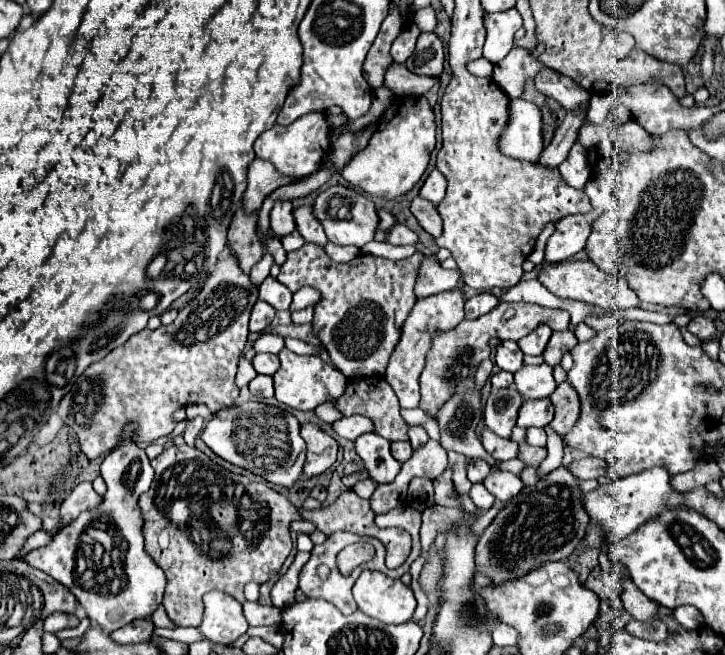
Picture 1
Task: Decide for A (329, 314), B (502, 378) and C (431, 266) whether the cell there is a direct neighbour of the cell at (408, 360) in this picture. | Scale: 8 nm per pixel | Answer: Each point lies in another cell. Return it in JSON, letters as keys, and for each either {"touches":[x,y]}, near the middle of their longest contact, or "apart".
{"A":{"touches":[399,337]},"B":"apart","C":{"touches":[441,291]}}

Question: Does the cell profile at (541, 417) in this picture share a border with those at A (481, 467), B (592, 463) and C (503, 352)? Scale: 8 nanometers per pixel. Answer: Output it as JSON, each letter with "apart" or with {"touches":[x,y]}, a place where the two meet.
{"A":"apart","B":"apart","C":"apart"}

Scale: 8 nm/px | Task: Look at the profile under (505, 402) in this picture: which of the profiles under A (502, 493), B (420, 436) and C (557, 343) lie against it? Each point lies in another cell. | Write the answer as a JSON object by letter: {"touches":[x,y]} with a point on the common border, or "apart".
{"A":"apart","B":"apart","C":"apart"}

